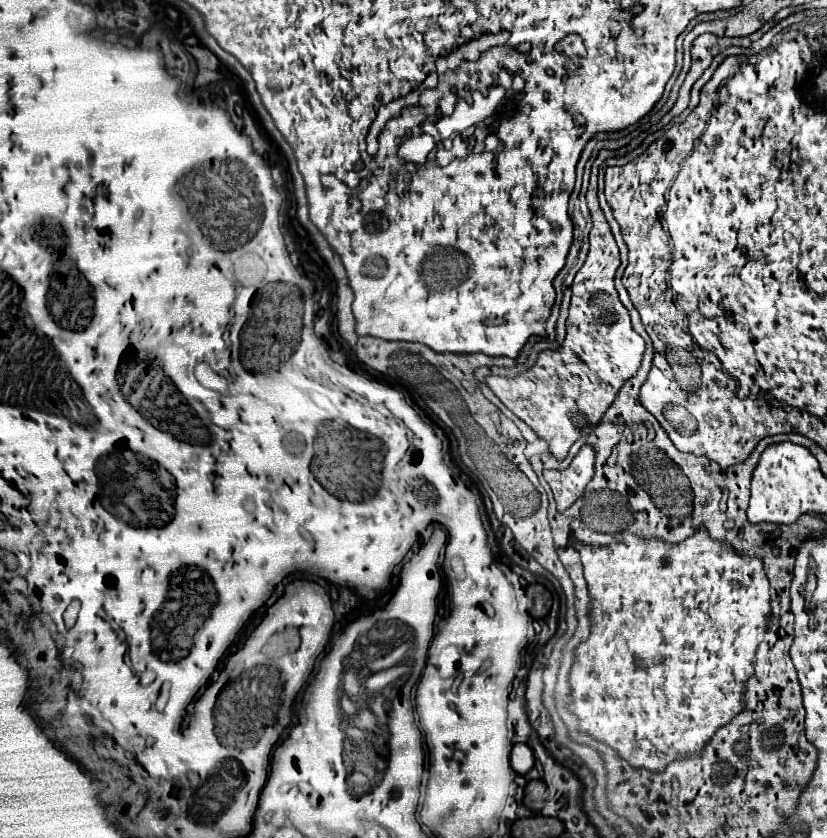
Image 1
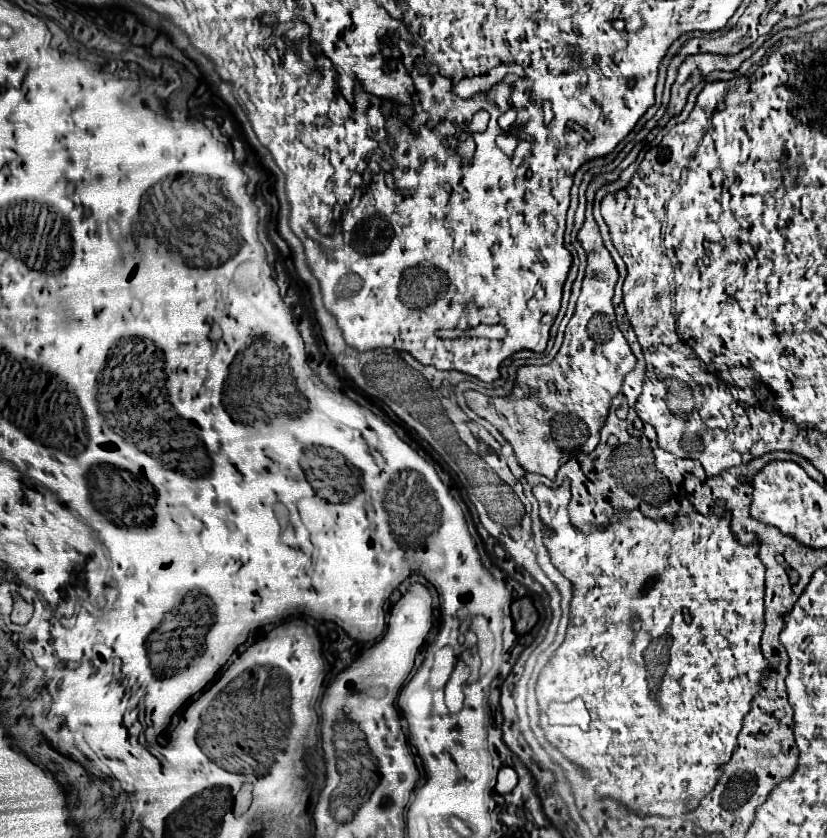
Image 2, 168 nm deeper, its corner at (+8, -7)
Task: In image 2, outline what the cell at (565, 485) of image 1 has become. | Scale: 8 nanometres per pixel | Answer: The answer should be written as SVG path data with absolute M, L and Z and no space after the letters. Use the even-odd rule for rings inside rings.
M563 480L563 484L559 488L547 488L547 486L539 484L539 486L533 488L533 494L539 500L541 520L547 524L549 530L553 530L553 538L545 540L547 550L551 554L551 562L555 564L555 568L565 578L569 578L573 582L573 594L575 594L573 602L571 602L571 622L569 622L565 642L553 654L549 664L543 668L543 672L539 676L539 682L537 682L537 698L539 698L539 706L541 706L541 726L545 728L547 740L551 744L555 744L571 762L581 766L591 778L597 780L597 794L599 796L615 798L621 804L625 804L625 806L629 806L629 808L633 808L637 812L659 814L659 816L683 814L685 810L697 806L697 802L707 792L713 790L713 786L715 786L715 782L719 778L717 770L733 754L733 748L737 744L737 734L741 730L743 716L751 708L753 694L757 692L763 668L767 666L761 644L759 644L761 634L763 634L765 568L761 566L761 562L757 558L757 544L753 544L753 546L751 544L749 546L739 544L733 538L731 530L729 530L729 520L727 518L701 516L687 502L681 502L683 508L681 508L681 514L679 514L675 524L661 522L661 520L649 520L641 512L631 512L631 514L619 512L615 516L615 520L605 530L595 530L595 532L591 532L591 536L583 536L569 522L569 514L567 514L567 504L571 500L571 482L569 480ZM663 636L671 638L669 662L667 662L667 670L665 670L665 676L663 676L661 684L653 686L647 680L647 666L645 666L645 660L643 660L643 652L647 650L647 646L653 640L663 638Z

